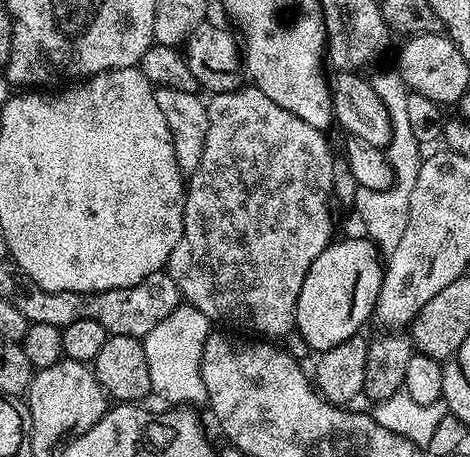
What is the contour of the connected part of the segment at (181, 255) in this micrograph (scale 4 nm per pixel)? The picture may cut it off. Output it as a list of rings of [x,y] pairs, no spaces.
[[[241,87],[229,93],[211,94],[207,98],[208,130],[206,131],[206,147],[202,150],[202,163],[192,172],[186,181],[184,194],[184,226],[182,239],[178,239],[178,247],[170,255],[166,271],[178,283],[180,296],[189,305],[193,305],[202,315],[206,315],[213,323],[233,321],[236,325],[245,325],[249,334],[259,335],[264,339],[282,339],[296,328],[296,304],[298,291],[302,291],[302,283],[306,283],[306,271],[310,271],[310,263],[322,255],[327,245],[333,244],[332,237],[332,180],[334,154],[321,130],[310,127],[310,123],[302,123],[298,115],[278,107],[274,99],[270,99],[261,89]]]

